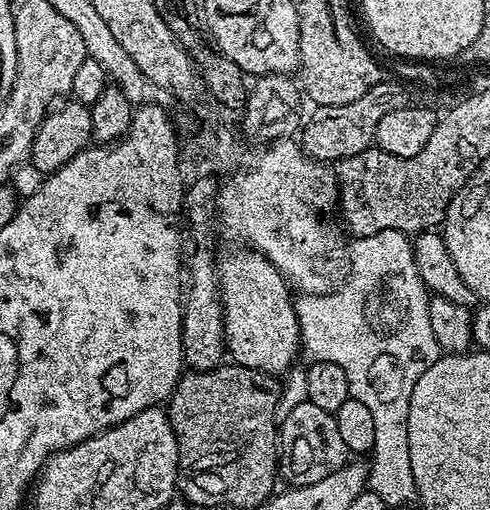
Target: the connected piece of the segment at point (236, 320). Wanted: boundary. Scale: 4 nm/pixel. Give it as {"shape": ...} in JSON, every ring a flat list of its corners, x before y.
{"shape":[[253,250,226,252,217,257,218,293,222,296,224,334,229,359,235,364,283,374,290,363,300,356,302,339,300,322,294,309,291,285,280,270,264,254]]}

